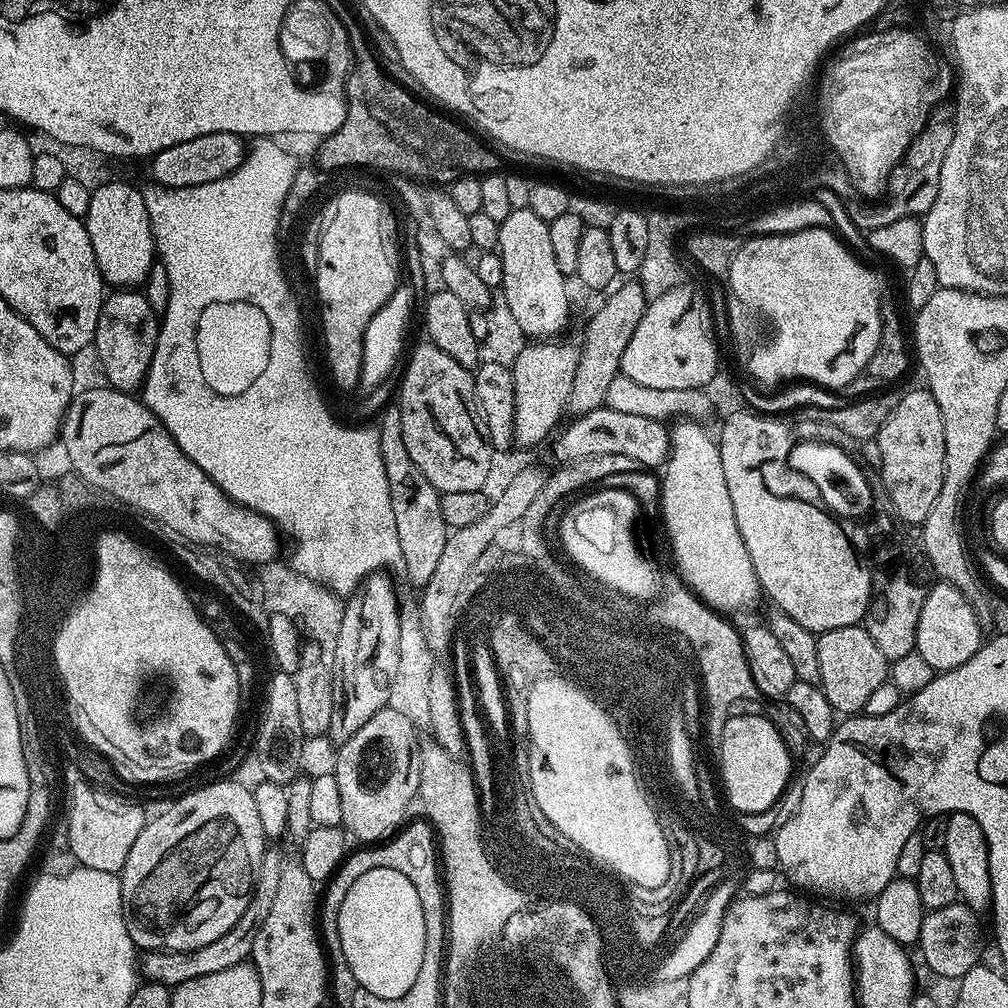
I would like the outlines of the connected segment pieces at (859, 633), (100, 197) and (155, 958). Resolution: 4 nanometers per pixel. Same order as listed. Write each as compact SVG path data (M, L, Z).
M846 626L819 633L818 664L820 689L837 714L863 713L870 694L874 694L874 689L882 686L890 676L890 661L884 657L882 650L878 650L878 646L874 646L874 638L870 638L862 626Z
M113 178L108 184L92 190L90 210L83 221L90 234L90 242L94 246L94 254L100 272L104 275L105 285L143 285L158 256L156 236L152 233L143 191L132 184L123 184L119 178Z
M269 847L262 858L260 873L256 876L256 890L252 893L252 901L242 918L218 942L189 952L150 952L142 956L142 972L153 984L175 986L182 982L190 982L190 978L203 978L206 974L218 974L220 970L229 970L245 963L254 950L254 941L258 939L258 930L262 930L262 922L270 915L274 907L274 898L278 895L278 882L282 882L282 870L286 857L278 849Z

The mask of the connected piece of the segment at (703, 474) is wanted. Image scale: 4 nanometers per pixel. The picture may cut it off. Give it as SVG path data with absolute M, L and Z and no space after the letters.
M691 418L677 419L671 425L672 450L662 472L662 517L672 539L672 548L676 551L676 564L684 575L683 583L705 604L721 613L732 614L728 612L754 607L756 599L761 599L762 589L750 562L750 554L742 542L742 534L738 534L730 490L726 490L726 474L722 474L720 445L713 433L711 436L704 427L703 423Z

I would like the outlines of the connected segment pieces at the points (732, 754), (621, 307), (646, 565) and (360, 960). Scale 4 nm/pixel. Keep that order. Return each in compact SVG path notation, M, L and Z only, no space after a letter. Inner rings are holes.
M757 714L754 718L746 718L746 722L734 722L734 726L726 737L726 772L730 777L730 794L734 797L734 806L738 813L761 812L773 804L788 787L792 772L792 760L788 757L788 748L780 737L780 732L764 717Z
M639 282L622 284L612 290L617 292L607 293L609 296L591 318L584 332L582 355L574 376L574 390L570 390L568 399L568 412L573 417L590 414L590 410L605 407L606 390L610 390L610 382L614 382L614 378L621 375L622 354L626 350L626 345L630 343L634 330L638 330L642 314L648 309L649 297L645 295Z
M601 487L600 492L589 491L588 500L580 504L577 512L568 512L560 524L560 540L568 551L567 559L581 572L597 573L609 586L624 588L632 602L648 602L656 592L656 568L652 560L640 549L636 537L636 523L642 517L640 503L621 488Z
M368 868L354 886L350 886L350 894L342 901L342 910L338 910L338 934L342 938L342 954L346 954L346 962L354 970L354 978L361 988L372 988L372 994L396 996L400 992L406 994L413 985L412 976L417 976L418 969L424 961L426 950L426 918L422 910L422 902L418 898L418 890L414 890L414 882L406 878L398 870L389 868Z

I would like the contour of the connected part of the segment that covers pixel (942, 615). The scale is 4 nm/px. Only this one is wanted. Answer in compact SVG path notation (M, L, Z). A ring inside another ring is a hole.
M936 582L928 588L926 602L922 602L922 614L918 618L918 634L915 651L926 658L933 673L949 672L969 660L981 646L982 621L973 608L971 599L947 582Z

